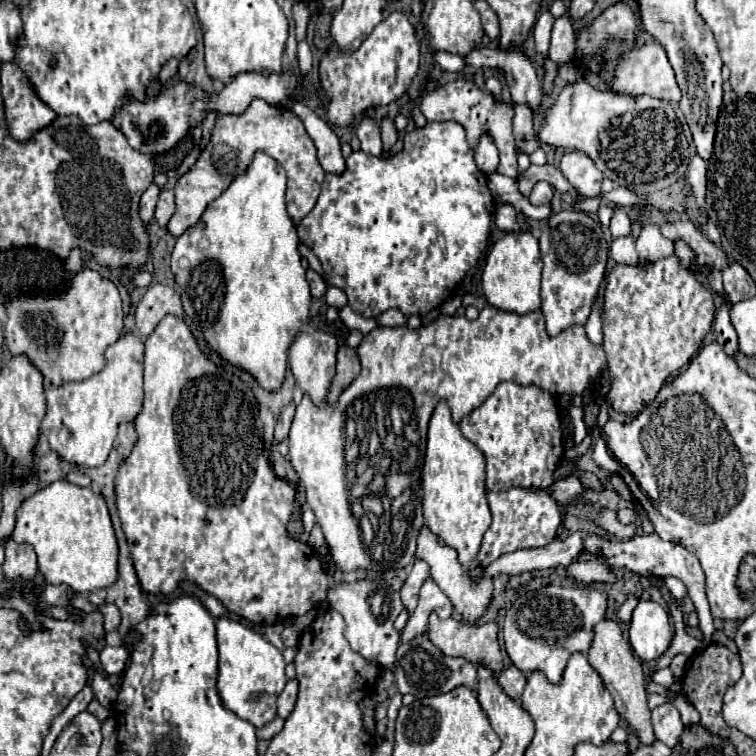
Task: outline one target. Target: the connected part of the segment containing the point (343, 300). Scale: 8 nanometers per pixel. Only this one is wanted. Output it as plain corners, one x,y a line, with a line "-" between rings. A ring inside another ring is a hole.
328,287
324,299
326,299
328,305
332,305
332,307
336,307
336,309
342,309
344,305
348,305
346,293
344,293
342,289
336,289
336,287

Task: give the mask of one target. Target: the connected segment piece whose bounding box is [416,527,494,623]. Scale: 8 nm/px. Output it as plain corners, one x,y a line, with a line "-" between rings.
422,527
422,531
420,531
416,557
418,557
418,559
424,559
424,561
430,565
430,577
432,577
432,579
438,583
438,587
448,595
448,599
452,601
454,609
456,609
466,621
474,623
474,621
478,621
478,619
486,613
486,609
488,609
488,605
490,605
490,601
492,601
492,591
494,591
492,579
490,579
490,577
484,577
482,581
472,583
472,581
468,579
468,575
466,575
466,567
458,563
456,551
450,549
450,547
446,547
446,545
440,545
438,539
432,535
432,531
430,531
428,527

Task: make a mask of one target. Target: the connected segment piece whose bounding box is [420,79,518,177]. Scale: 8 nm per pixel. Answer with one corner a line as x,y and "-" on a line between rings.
456,79
450,81
446,85
442,85
440,89
428,93
422,101
420,101
420,111
424,113
424,117
428,121
458,121
464,125
466,135
468,135
468,143
470,148
474,150
480,141
480,135
488,133
494,141
494,145
500,151
500,163
496,173
500,175
508,175
508,177
516,177
518,169
516,169
516,149
514,149
514,137
512,137
512,105
498,101
492,93
480,89
474,81
464,81
464,79

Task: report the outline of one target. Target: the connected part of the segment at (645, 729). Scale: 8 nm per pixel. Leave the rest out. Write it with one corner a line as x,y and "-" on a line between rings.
602,619
594,627
594,643
592,643
592,649
588,651
588,661
598,671
598,675
602,677
606,689
612,693
614,705
616,705
616,711
620,713
620,717
630,727
634,727
634,731
640,739
640,745
652,745
656,741
656,737
654,737
654,731
650,725
650,709
646,703
644,671
642,671
640,659
634,655
628,641
622,637
622,631
620,631
616,621

